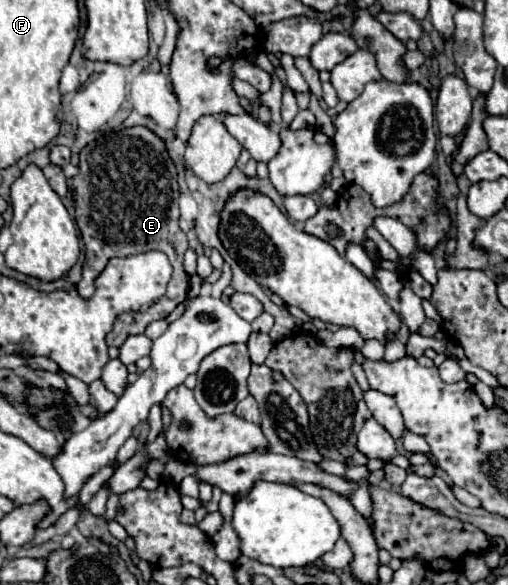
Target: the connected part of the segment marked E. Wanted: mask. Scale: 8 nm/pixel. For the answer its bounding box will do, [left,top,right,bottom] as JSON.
[73,126,189,346]

